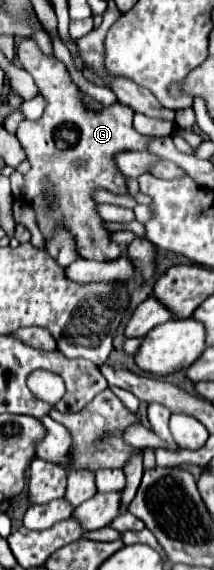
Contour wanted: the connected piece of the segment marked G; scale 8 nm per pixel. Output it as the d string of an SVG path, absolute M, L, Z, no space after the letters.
M32 38L22 40L18 46L18 62L20 66L34 78L34 84L38 88L38 96L46 100L46 108L42 118L38 120L22 120L16 138L20 140L22 148L26 150L28 160L32 160L32 170L24 174L24 200L34 208L36 212L36 222L40 232L44 234L46 240L50 240L58 228L64 228L72 234L76 242L76 252L84 260L98 260L98 262L112 262L122 256L122 248L114 242L110 242L110 234L104 230L104 222L96 214L96 202L92 200L92 190L96 188L106 188L114 194L126 194L126 184L124 176L116 170L114 166L114 154L120 150L146 150L148 136L138 134L132 128L132 116L134 112L130 106L114 104L110 108L104 108L102 112L86 112L82 102L80 102L80 90L66 78L66 68L60 60L56 58L46 58L40 50L38 44Z

